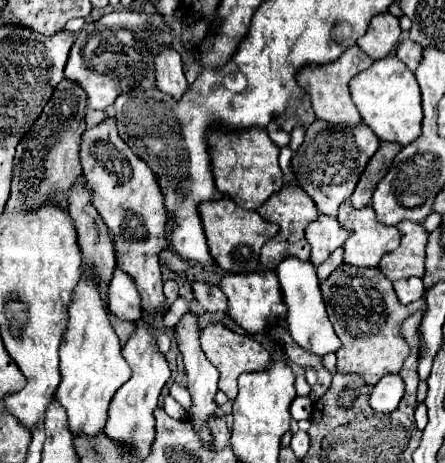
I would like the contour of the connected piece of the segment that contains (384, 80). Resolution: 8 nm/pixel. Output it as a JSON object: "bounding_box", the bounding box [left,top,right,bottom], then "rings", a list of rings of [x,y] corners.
{"bounding_box":[350,57,422,145],"rings":[[[386,57],[374,61],[370,69],[358,73],[350,81],[350,93],[362,121],[376,133],[380,141],[410,145],[422,133],[422,101],[420,87],[412,71],[398,57]]]}

